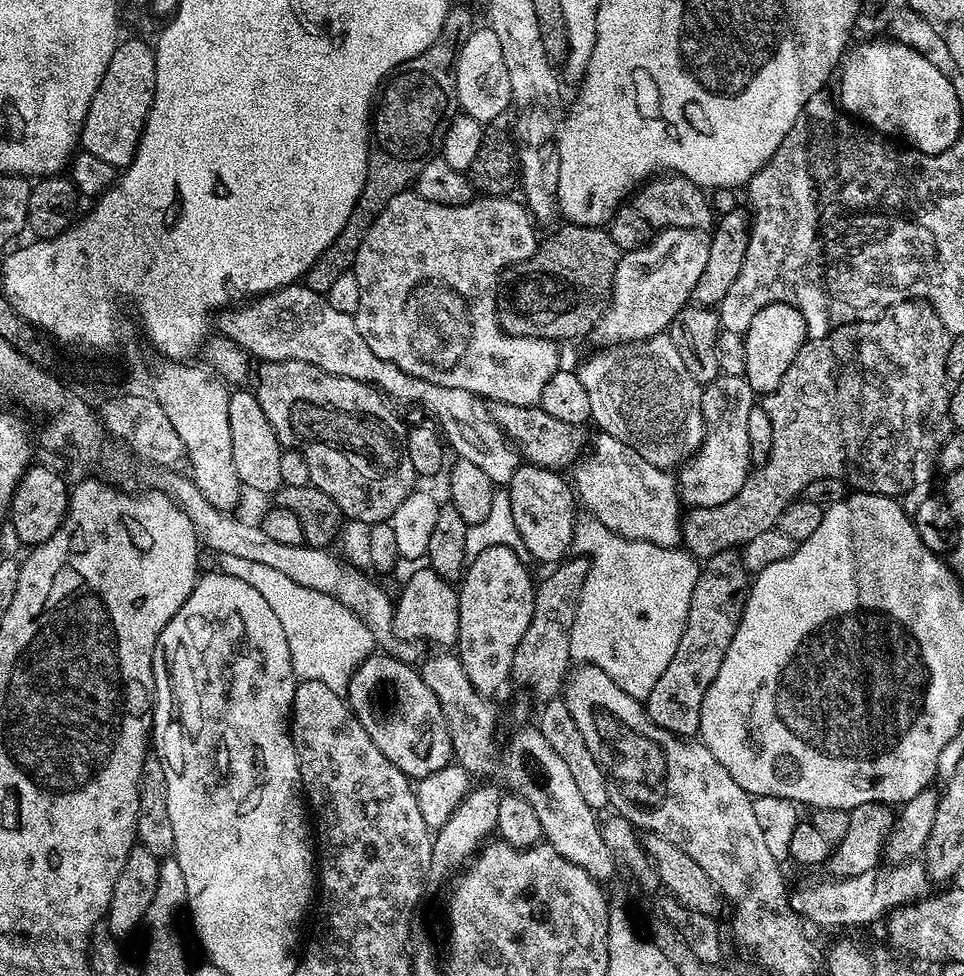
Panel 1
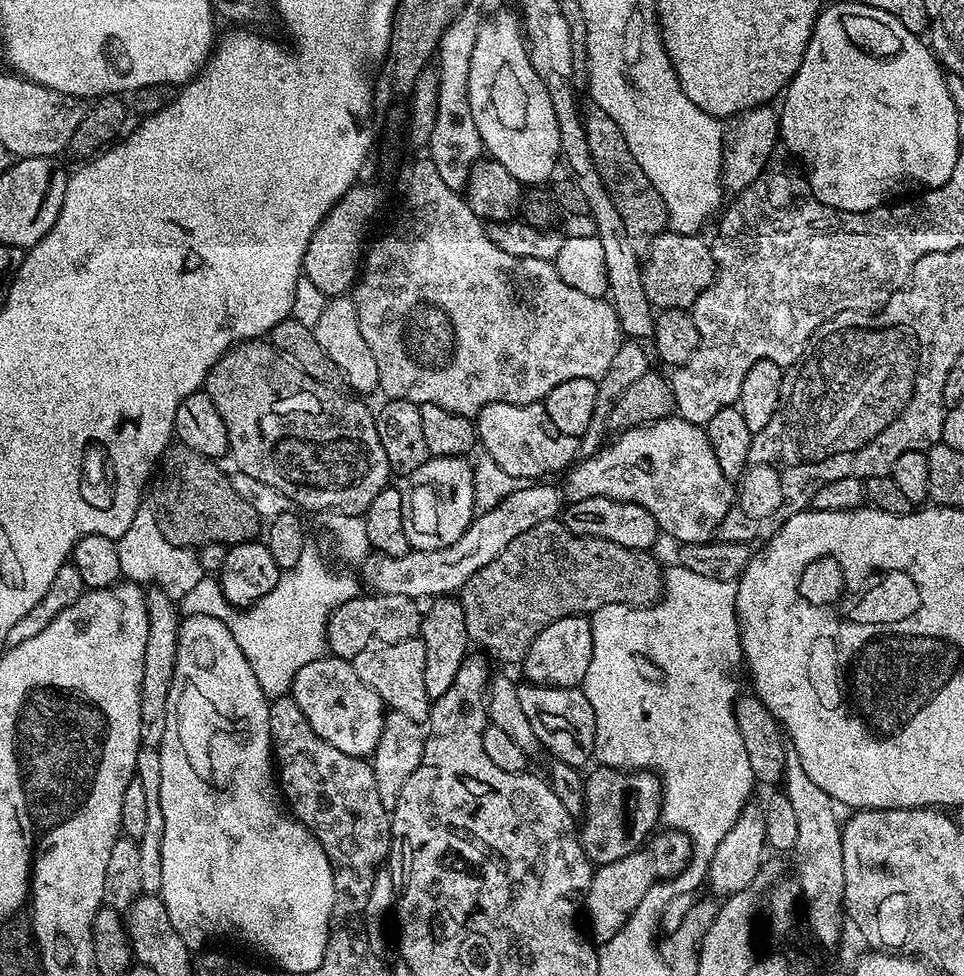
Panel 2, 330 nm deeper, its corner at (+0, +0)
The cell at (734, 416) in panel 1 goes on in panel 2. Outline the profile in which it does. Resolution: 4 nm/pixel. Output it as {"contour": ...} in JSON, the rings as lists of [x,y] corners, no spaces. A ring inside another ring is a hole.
{"contour":[[[679,414],[663,416],[653,424],[639,424],[626,428],[615,438],[609,439],[593,456],[577,459],[563,473],[562,496],[568,504],[582,502],[586,498],[605,496],[611,500],[625,500],[650,510],[661,533],[673,536],[681,545],[706,543],[716,536],[722,518],[730,510],[734,499],[734,484],[722,474],[718,458],[714,458],[714,446],[710,446],[707,431],[693,420],[684,420]]]}

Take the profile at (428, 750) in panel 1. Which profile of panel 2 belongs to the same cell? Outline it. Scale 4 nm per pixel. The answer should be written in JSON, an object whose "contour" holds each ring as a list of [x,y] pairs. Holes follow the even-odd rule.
{"contour":[[[328,654],[319,656],[314,662],[306,662],[306,666],[302,666],[298,674],[294,674],[290,695],[292,701],[298,706],[298,710],[302,710],[306,722],[310,724],[310,730],[314,730],[318,738],[330,742],[330,746],[342,750],[342,754],[368,758],[375,752],[384,729],[386,705],[383,698],[373,688],[366,686],[362,678],[358,678],[358,674],[352,668],[352,661]]]}

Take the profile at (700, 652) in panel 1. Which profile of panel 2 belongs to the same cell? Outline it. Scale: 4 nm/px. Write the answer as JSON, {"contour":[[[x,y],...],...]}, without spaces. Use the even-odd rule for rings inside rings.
{"contour":[[[596,766],[584,780],[584,816],[588,820],[581,819],[578,824],[584,855],[599,866],[616,862],[644,847],[657,827],[655,824],[661,823],[661,799],[662,785],[656,773]]]}

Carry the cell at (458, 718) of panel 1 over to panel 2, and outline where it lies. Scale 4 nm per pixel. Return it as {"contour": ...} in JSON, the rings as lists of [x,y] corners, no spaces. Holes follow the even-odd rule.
{"contour":[[[419,638],[406,642],[393,642],[390,646],[366,646],[366,650],[358,650],[352,661],[352,668],[362,678],[366,686],[373,688],[383,698],[391,711],[406,714],[415,724],[423,725],[430,711],[430,701],[426,694],[426,682],[422,682],[422,669],[426,666],[426,650]]]}

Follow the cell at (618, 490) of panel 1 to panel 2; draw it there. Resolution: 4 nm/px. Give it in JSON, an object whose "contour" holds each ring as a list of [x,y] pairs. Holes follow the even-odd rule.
{"contour":[[[543,403],[488,404],[474,417],[479,447],[506,473],[524,482],[548,478],[551,472],[563,473],[577,459],[580,441],[562,434],[548,421]]]}

